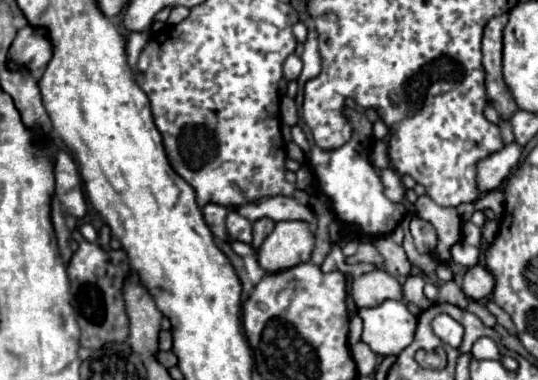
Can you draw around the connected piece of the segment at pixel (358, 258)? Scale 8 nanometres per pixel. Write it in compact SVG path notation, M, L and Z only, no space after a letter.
M360 243L358 253L346 259L348 263L372 263L372 265L381 266L383 258L374 247L373 243Z

